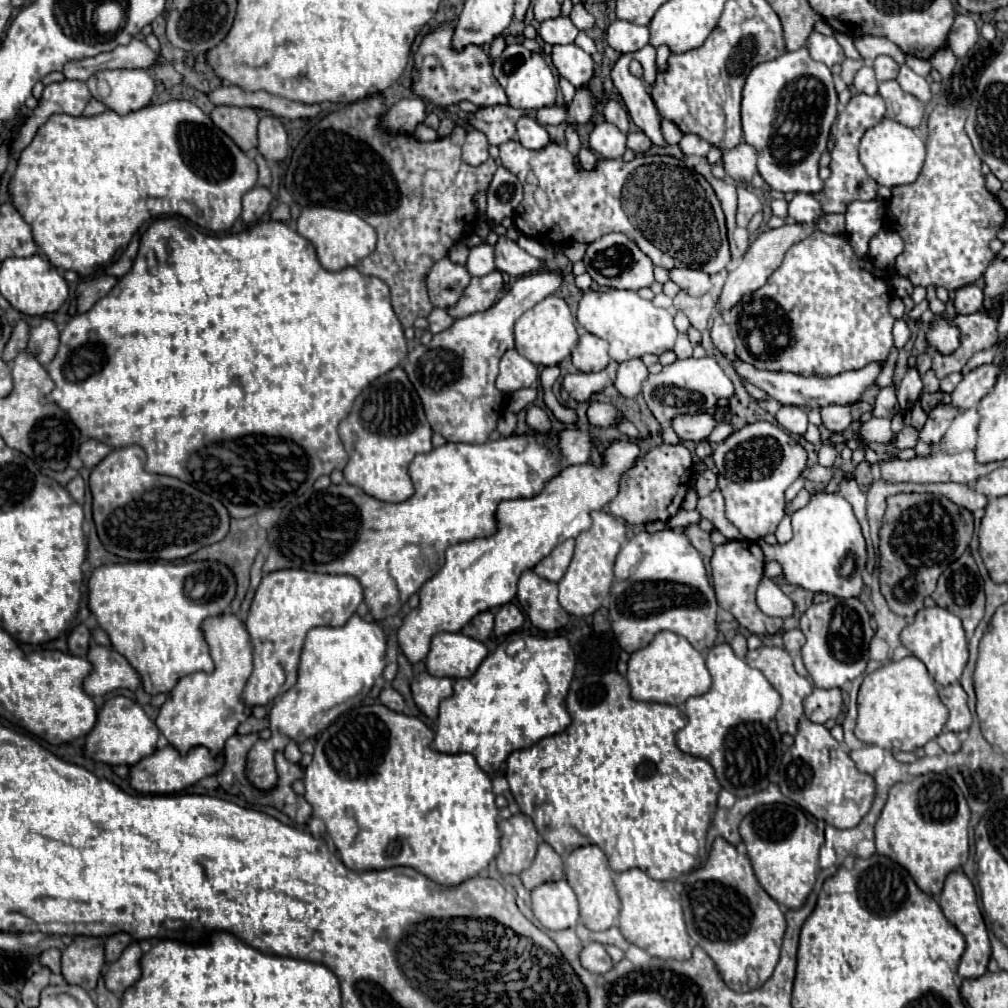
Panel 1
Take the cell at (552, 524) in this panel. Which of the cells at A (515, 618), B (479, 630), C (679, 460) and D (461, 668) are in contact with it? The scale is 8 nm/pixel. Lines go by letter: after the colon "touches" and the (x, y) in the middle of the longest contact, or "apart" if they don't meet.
A: touches (503, 603)
B: touches (476, 614)
C: touches (619, 483)
D: touches (432, 637)

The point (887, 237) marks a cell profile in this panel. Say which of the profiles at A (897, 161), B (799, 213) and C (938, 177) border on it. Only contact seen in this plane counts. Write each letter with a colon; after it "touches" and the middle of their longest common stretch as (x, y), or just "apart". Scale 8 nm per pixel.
A: apart
B: apart
C: touches (902, 243)

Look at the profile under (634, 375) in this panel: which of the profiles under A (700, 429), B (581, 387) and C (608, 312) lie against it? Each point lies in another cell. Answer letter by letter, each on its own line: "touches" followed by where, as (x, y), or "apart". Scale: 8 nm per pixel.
A: apart
B: touches (616, 374)
C: touches (629, 359)

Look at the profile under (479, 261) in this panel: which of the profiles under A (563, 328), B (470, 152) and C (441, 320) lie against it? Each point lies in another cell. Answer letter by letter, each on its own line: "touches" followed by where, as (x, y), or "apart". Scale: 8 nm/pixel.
A: apart
B: apart
C: apart

